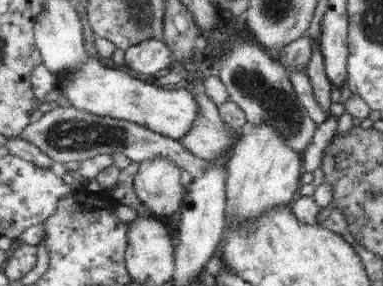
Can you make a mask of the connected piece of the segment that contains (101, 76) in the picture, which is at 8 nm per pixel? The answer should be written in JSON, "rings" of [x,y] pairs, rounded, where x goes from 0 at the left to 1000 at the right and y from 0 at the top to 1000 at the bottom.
{"rings":[[[232,196],[209,245],[154,280],[146,325],[214,392],[339,423],[465,497],[501,455],[522,385],[509,336],[491,315],[381,294],[319,245],[277,238],[256,217],[256,203]]]}

